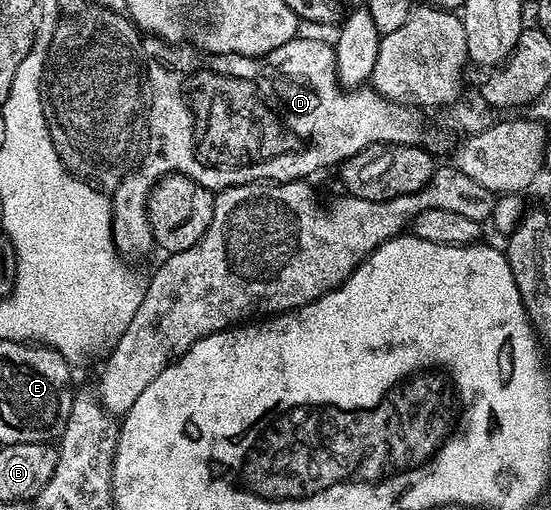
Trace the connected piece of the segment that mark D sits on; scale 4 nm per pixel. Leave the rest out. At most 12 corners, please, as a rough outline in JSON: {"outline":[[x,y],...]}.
{"outline":[[150,36],[150,155],[112,192],[122,256],[155,249],[167,174],[296,182],[419,111],[339,85],[299,36],[249,58]]}

